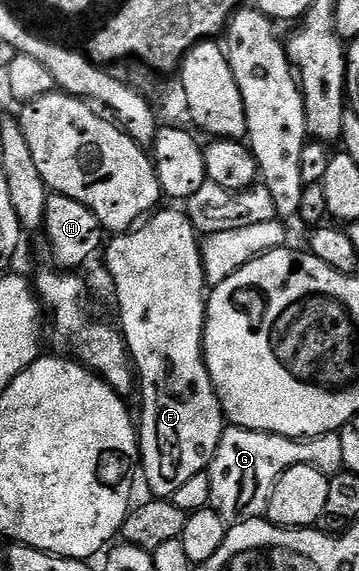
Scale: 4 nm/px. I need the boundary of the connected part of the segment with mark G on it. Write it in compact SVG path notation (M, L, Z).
M228 425L209 467L210 509L217 511L228 524L262 519L267 513L269 496L273 496L273 488L284 472L294 466L312 466L328 476L338 474L343 470L341 455L341 436L338 432L296 440L280 434L267 434L263 430Z

